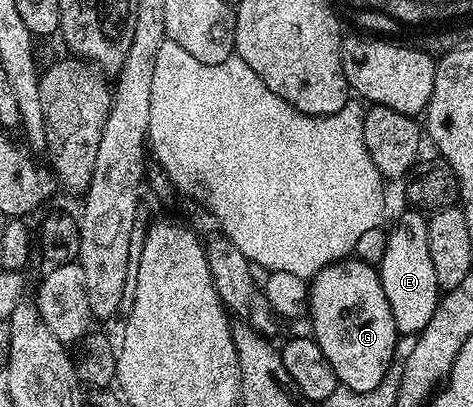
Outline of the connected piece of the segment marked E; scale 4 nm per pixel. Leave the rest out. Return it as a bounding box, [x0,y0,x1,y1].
[378,217,438,334]

